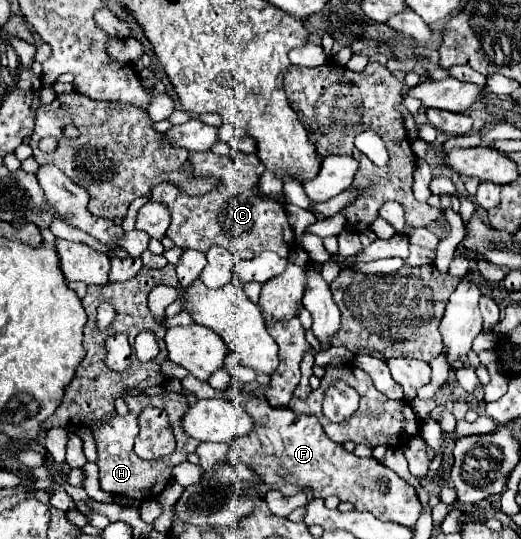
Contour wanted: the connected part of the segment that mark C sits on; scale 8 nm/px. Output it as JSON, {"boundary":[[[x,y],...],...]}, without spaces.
{"boundary":[[[212,152],[190,154],[190,162],[198,176],[212,174],[218,178],[218,186],[212,192],[190,198],[178,192],[174,186],[156,186],[150,196],[150,202],[168,206],[172,220],[166,236],[174,240],[176,246],[194,248],[200,252],[206,252],[210,246],[222,246],[240,260],[250,260],[264,250],[272,250],[282,258],[288,258],[294,242],[294,232],[288,224],[286,210],[278,202],[254,196],[252,186],[256,184],[258,176],[252,164],[240,164],[230,156],[218,156]]]}

